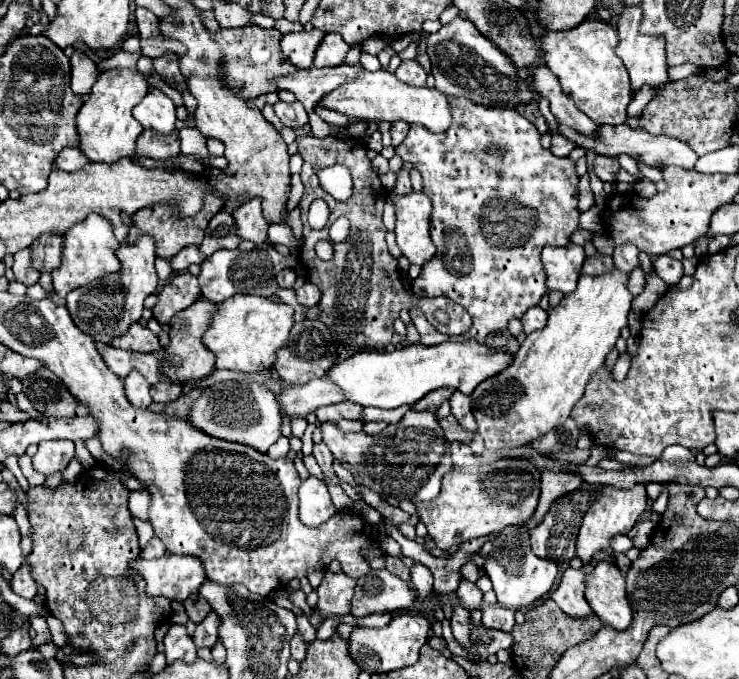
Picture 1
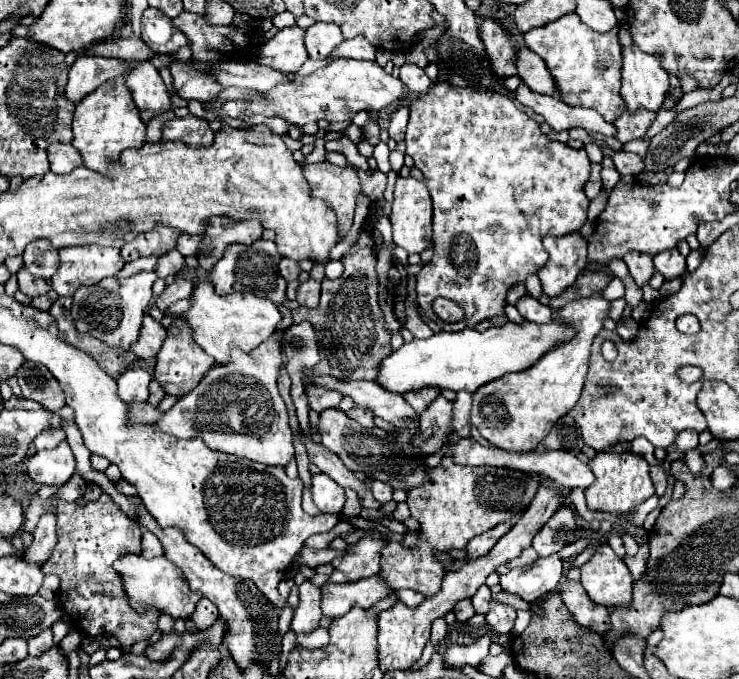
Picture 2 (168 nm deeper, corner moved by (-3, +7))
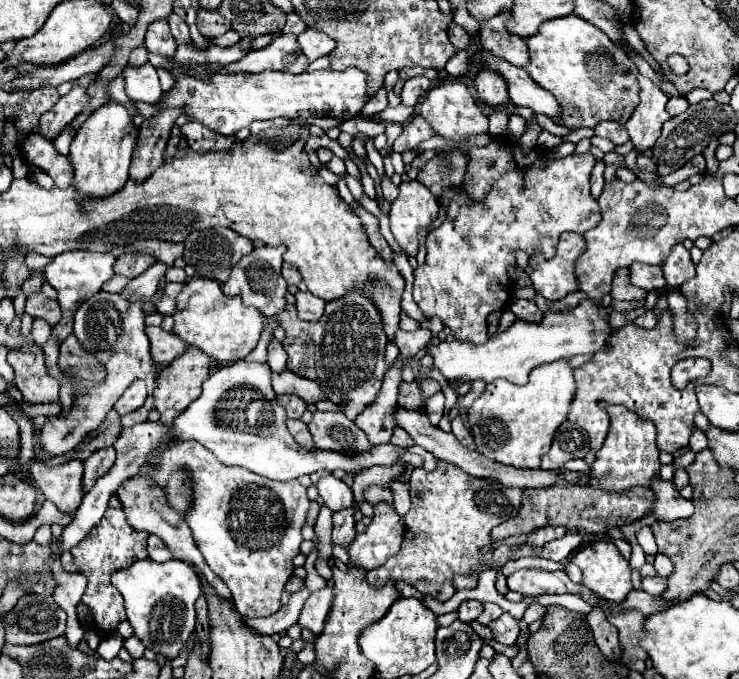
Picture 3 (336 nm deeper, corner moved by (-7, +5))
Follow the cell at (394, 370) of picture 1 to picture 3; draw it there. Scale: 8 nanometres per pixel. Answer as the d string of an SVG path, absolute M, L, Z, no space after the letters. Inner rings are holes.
M591 299L581 301L573 311L565 313L545 313L541 323L529 323L517 319L511 327L497 333L495 339L489 339L483 345L473 345L471 341L443 341L439 345L427 345L427 355L433 359L433 367L447 381L485 381L493 383L495 379L507 379L517 385L527 383L531 369L551 363L557 359L569 359L579 353L595 353L605 347L609 333L613 331L607 317L599 315L599 305Z

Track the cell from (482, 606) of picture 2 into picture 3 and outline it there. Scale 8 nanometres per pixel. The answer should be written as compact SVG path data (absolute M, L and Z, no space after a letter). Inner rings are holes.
M483 603L483 613L479 615L477 621L481 625L489 625L493 619L497 619L501 615L503 615L503 609L499 605L495 605L495 603Z

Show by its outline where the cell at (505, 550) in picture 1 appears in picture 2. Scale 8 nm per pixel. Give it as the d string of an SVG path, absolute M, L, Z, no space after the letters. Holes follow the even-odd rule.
M559 555L539 557L529 567L517 567L507 575L501 575L501 587L507 593L515 593L525 601L535 603L547 593L555 591L555 587L561 583L561 565Z

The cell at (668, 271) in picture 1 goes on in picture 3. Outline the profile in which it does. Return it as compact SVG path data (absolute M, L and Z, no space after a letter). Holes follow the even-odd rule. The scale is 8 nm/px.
M675 245L669 253L669 257L663 263L663 275L667 279L667 287L679 287L691 277L695 277L695 265L689 257L689 251L683 245Z

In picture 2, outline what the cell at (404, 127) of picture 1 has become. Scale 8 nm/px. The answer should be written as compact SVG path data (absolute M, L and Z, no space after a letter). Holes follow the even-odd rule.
M399 107L393 115L391 115L391 125L389 125L389 137L393 141L403 141L405 139L405 129L407 129L407 121L409 121L409 109L407 107Z

